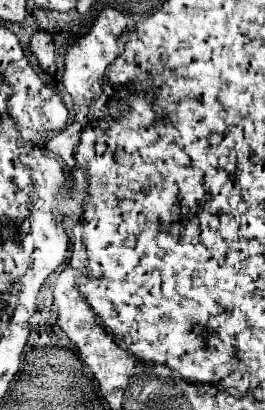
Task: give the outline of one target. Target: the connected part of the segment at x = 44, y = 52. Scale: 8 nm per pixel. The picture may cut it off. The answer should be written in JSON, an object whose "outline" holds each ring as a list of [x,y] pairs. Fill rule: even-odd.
{"outline":[[[36,30],[32,40],[30,40],[30,48],[40,64],[40,68],[44,72],[52,70],[56,64],[56,52],[54,52],[54,44],[52,44],[52,36],[46,30]]]}

